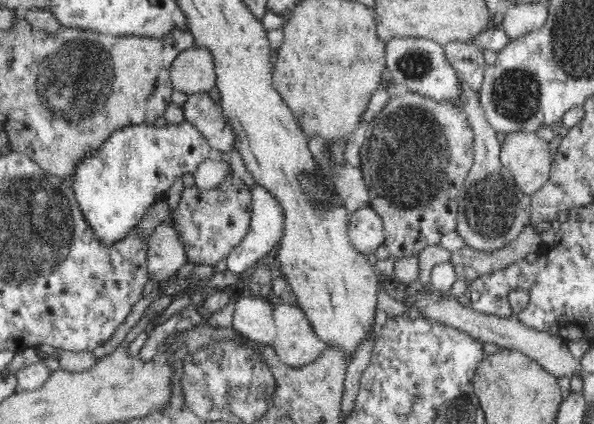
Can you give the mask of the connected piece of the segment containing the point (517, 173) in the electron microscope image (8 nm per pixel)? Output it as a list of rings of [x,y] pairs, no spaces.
[[[534,132],[506,134],[500,160],[523,194],[535,194],[549,178],[551,154],[548,143]]]

